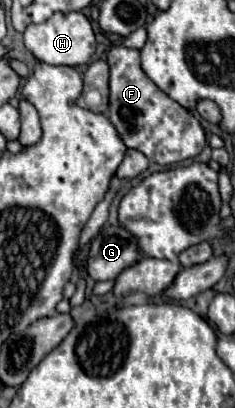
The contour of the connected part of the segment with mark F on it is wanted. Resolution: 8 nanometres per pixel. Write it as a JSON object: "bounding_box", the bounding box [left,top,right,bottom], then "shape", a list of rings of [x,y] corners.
{"bounding_box":[107,47,207,165],"shape":[[[111,47],[107,53],[111,67],[109,81],[109,109],[107,119],[115,127],[117,135],[127,149],[137,149],[159,165],[173,165],[185,159],[197,157],[207,145],[205,131],[191,111],[167,97],[141,69],[141,57],[137,49]]]}

